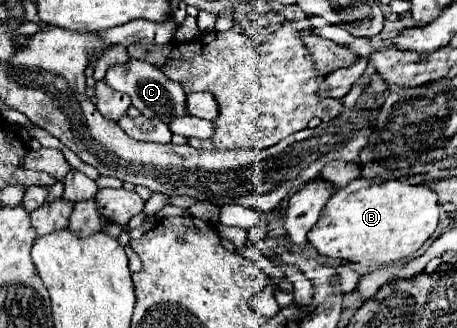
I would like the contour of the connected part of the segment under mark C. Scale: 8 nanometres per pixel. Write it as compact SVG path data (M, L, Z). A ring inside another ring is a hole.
M129 58L125 64L111 64L105 76L105 82L109 88L127 94L131 98L131 104L145 114L147 118L159 118L165 124L177 116L185 116L185 98L187 94L183 92L181 84L175 80L169 80L157 66L149 62L141 62L137 58Z

